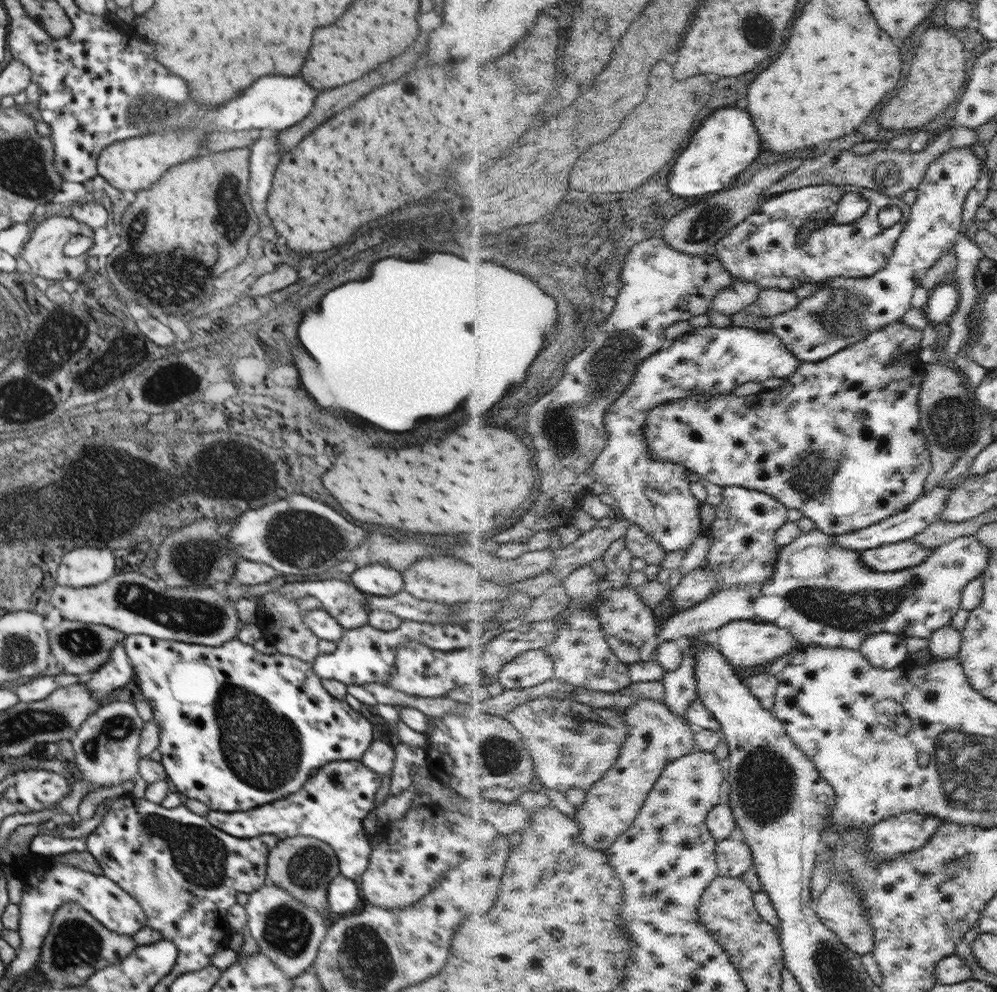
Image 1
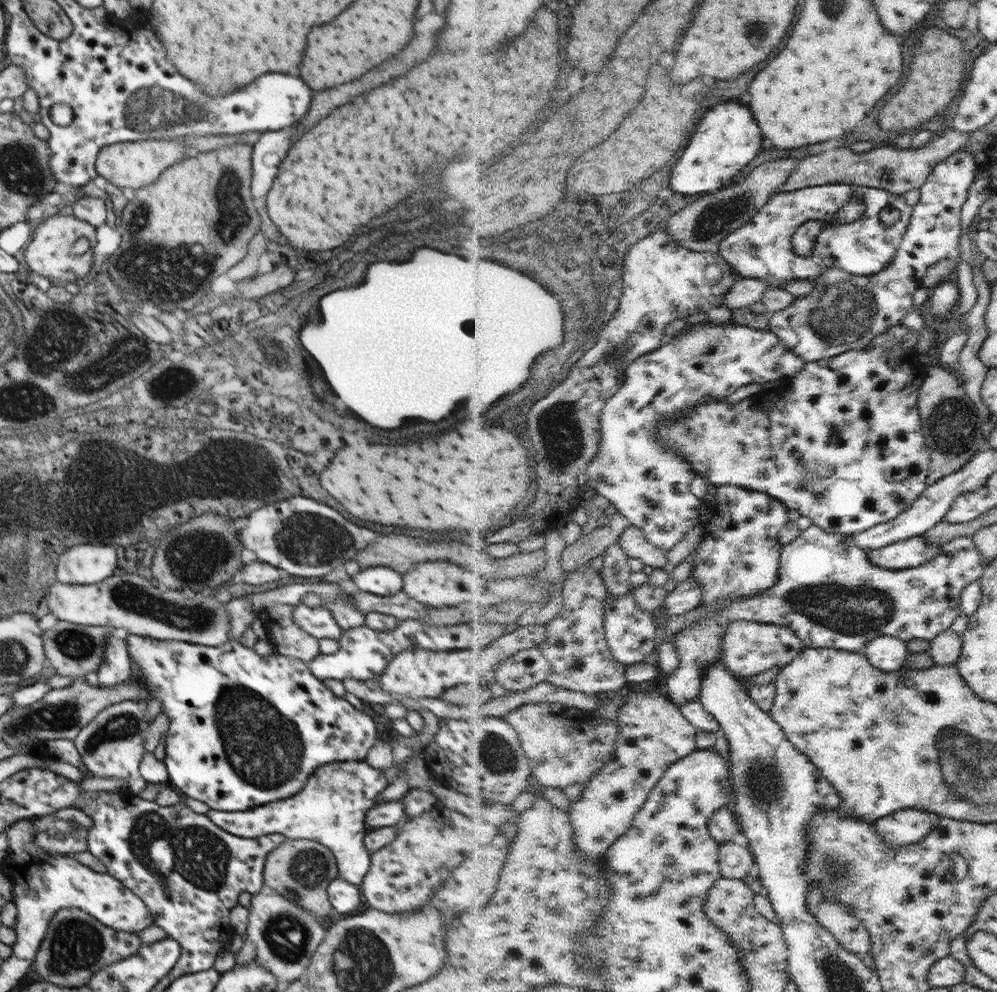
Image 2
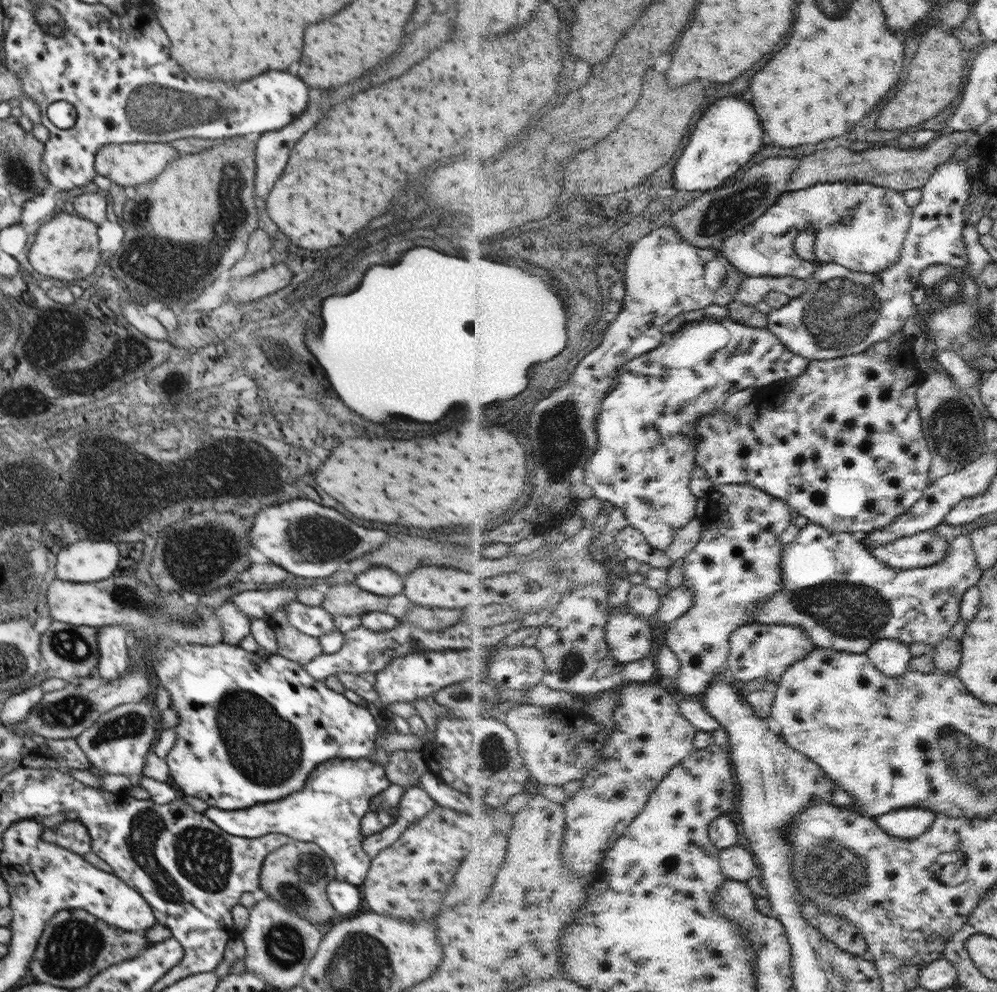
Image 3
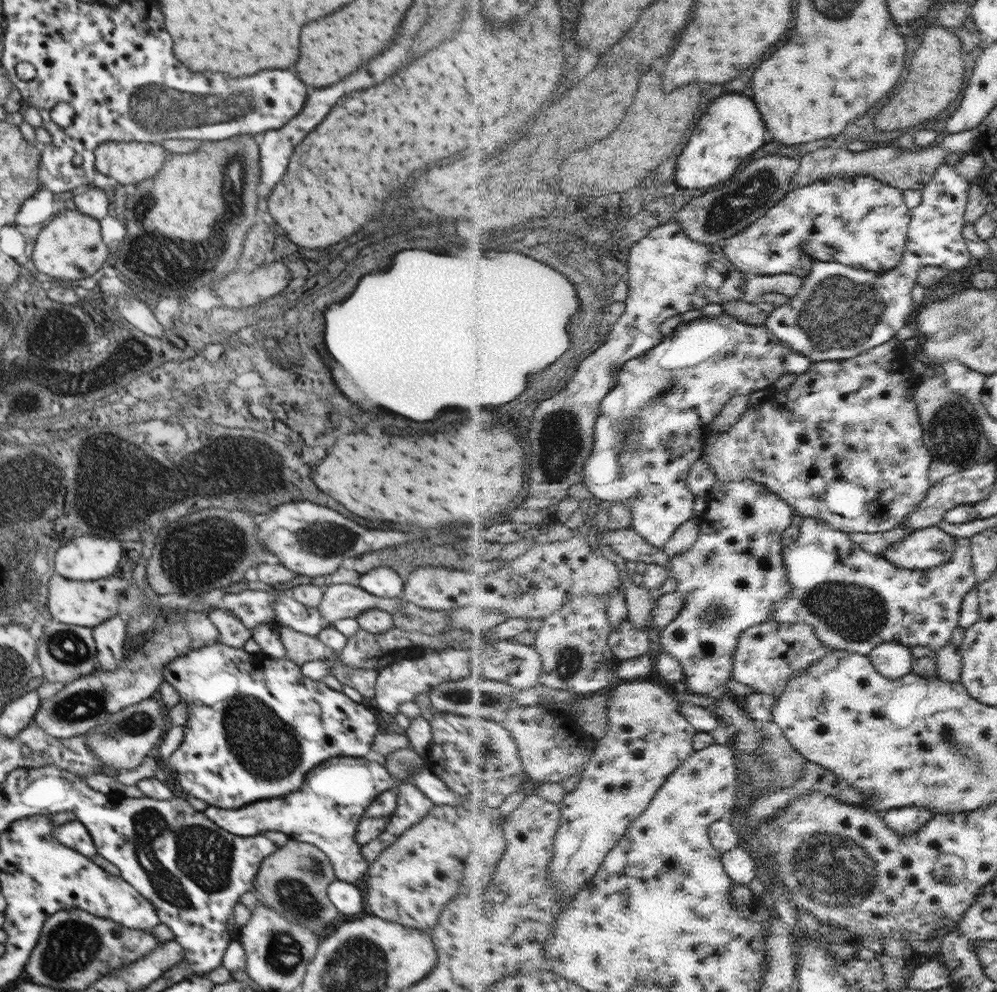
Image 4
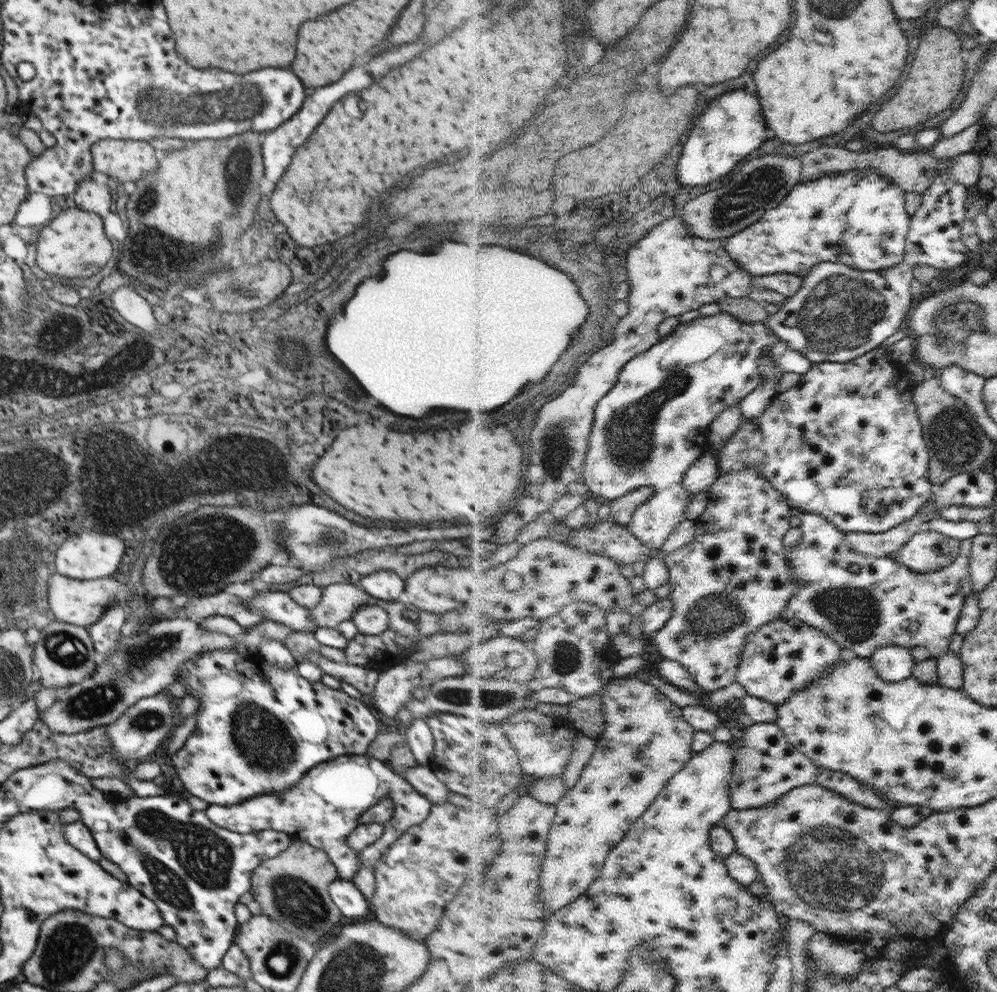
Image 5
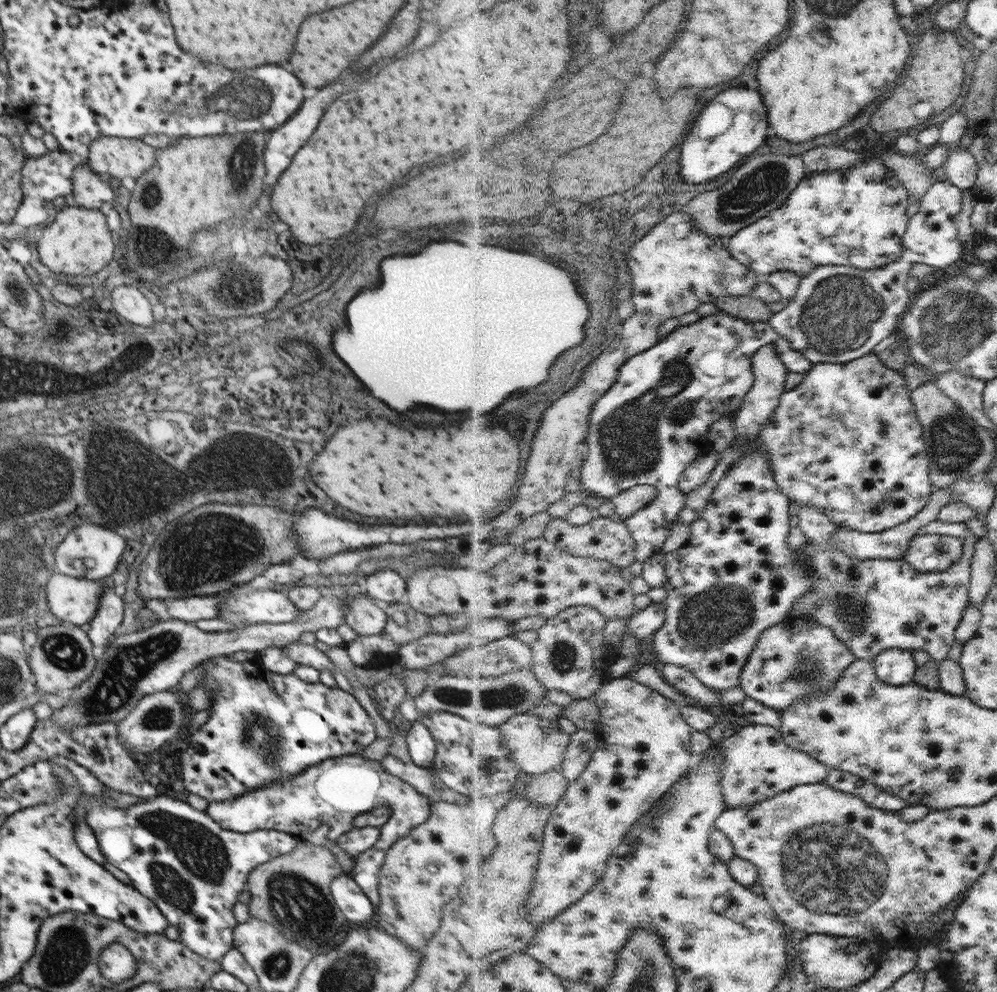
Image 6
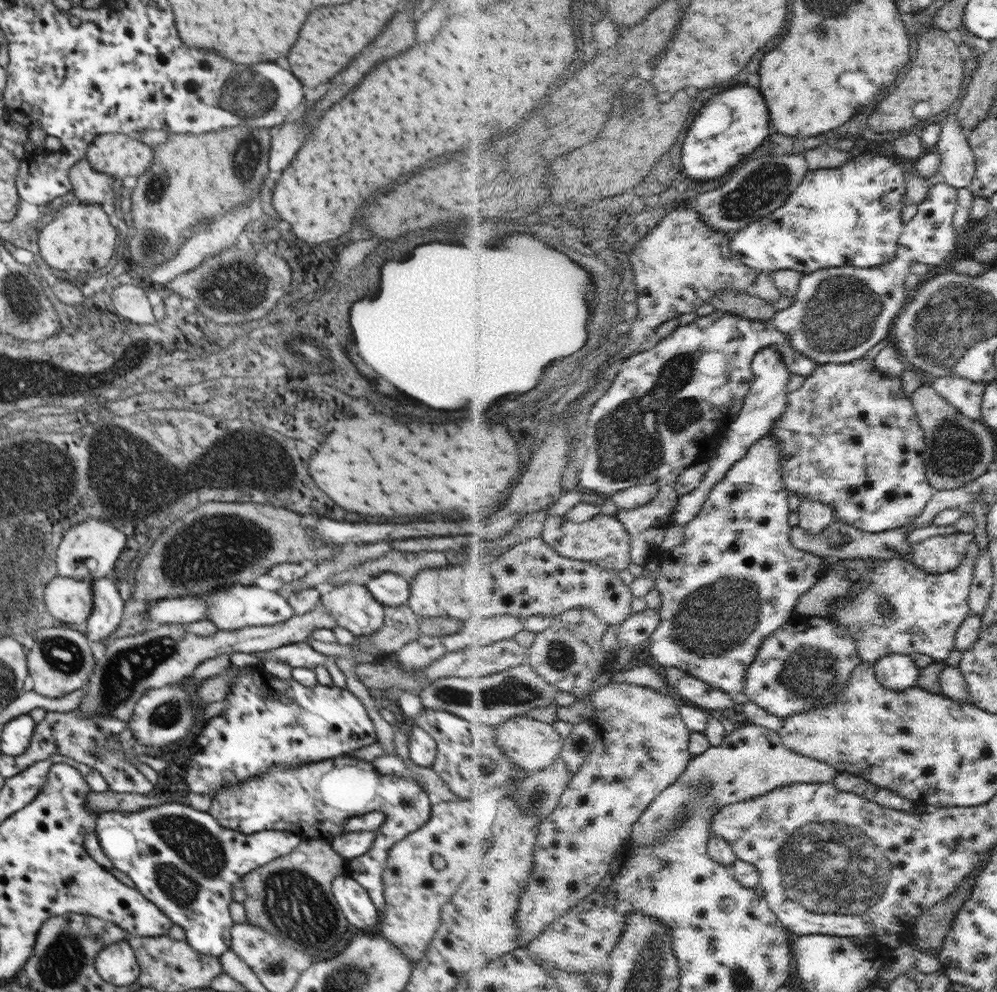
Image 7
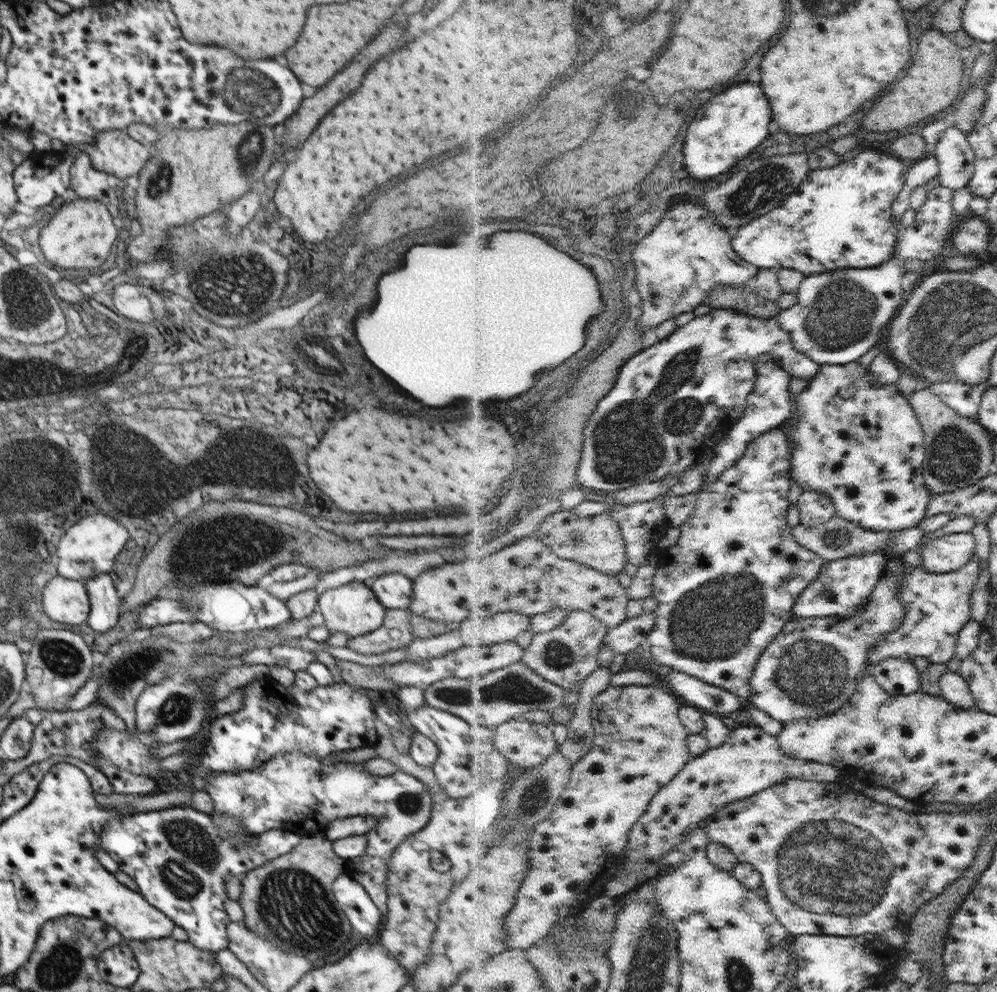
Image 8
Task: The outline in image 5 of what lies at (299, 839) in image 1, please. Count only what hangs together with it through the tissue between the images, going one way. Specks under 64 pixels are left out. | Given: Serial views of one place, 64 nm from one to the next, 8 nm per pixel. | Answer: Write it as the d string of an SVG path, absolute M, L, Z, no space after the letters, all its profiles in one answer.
M293 839L286 850L254 869L250 884L254 900L262 909L261 913L270 914L270 918L282 922L284 929L295 935L300 934L298 937L318 942L342 920L341 911L328 896L330 883L338 878L337 867L326 852L306 841Z

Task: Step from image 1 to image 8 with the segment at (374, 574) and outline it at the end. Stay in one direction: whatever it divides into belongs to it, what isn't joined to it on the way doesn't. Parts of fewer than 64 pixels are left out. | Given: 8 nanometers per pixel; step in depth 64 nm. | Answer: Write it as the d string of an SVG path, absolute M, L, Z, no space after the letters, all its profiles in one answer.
M400 572L377 576L371 589L386 609L409 608L412 602L413 581Z

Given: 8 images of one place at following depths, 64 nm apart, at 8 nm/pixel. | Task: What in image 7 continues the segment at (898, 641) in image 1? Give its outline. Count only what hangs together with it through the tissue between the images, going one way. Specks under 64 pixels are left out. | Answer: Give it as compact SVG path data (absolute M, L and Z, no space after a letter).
M888 654L875 666L878 678L891 690L905 692L917 686L920 669L908 654Z

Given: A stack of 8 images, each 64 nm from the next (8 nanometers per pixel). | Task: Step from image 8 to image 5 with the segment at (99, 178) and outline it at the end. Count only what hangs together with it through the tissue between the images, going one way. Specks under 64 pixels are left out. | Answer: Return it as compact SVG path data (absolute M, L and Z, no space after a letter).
M90 178L90 180L82 180L76 186L73 198L76 200L76 208L86 212L96 212L103 219L111 213L111 195L110 187L97 184Z

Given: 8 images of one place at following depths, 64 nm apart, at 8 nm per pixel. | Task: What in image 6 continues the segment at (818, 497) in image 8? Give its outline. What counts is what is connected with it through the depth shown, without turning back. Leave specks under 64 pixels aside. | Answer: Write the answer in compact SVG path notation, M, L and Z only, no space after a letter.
M816 506L800 508L800 523L810 540L808 548L800 549L798 554L806 556L806 566L816 576L814 587L798 601L793 617L807 617L823 626L828 626L854 653L858 659L876 660L884 650L900 648L914 651L924 650L932 659L940 662L947 658L948 651L954 644L956 628L970 602L969 590L972 587L972 564L974 547L978 538L972 532L964 539L964 556L949 569L936 572L920 572L908 560L873 559L867 562L852 557L844 549L834 547L834 534L838 524L826 510Z

